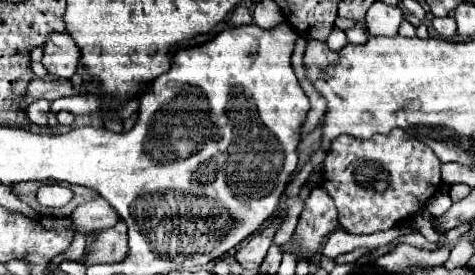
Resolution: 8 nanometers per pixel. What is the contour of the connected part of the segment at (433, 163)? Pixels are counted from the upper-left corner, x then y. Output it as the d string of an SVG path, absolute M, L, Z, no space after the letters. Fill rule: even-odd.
M404 130L376 134L368 140L340 136L324 160L324 190L332 196L338 222L348 234L374 234L390 230L420 212L440 188L440 160Z

